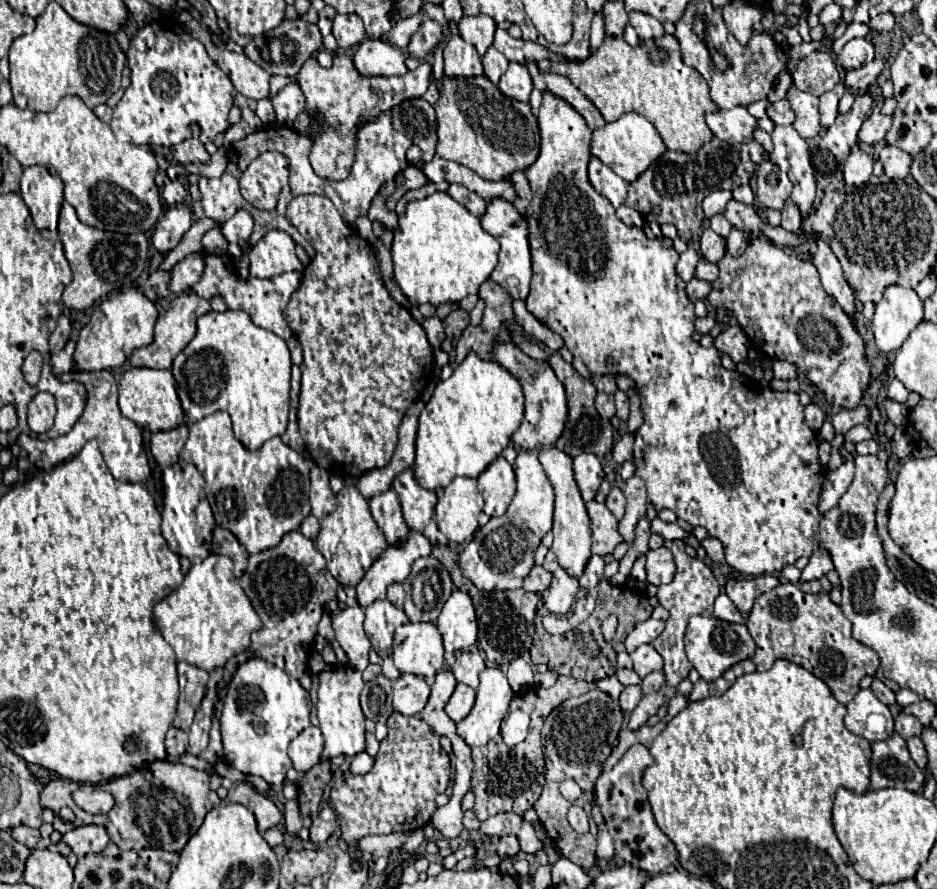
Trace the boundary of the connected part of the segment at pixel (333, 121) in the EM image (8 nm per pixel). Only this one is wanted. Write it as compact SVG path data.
M337 54L331 68L319 66L315 58L309 58L301 72L297 74L297 82L307 98L307 110L317 114L319 120L327 124L327 130L323 134L311 134L313 136L313 148L311 148L311 166L317 176L325 180L343 180L349 176L353 158L355 158L355 130L361 122L377 118L381 112L391 110L393 106L401 104L409 98L421 98L431 82L433 68L429 62L421 62L415 70L405 72L405 76L361 76L353 60L349 56Z

